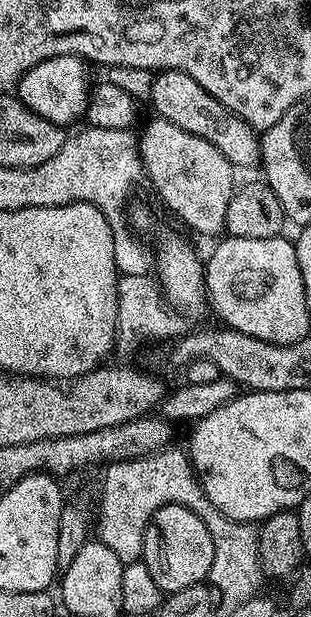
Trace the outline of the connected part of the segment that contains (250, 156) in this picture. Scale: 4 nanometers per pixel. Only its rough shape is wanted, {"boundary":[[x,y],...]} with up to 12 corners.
{"boundary":[[186,72],[153,77],[155,113],[234,168],[261,165],[261,135]]}

